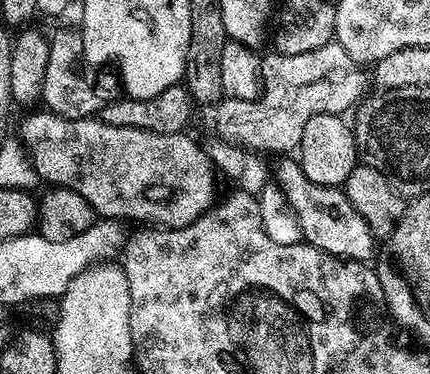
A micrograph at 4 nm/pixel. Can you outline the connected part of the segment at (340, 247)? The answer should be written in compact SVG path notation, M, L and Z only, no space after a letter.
M293 158L282 159L285 161L277 168L275 182L280 185L287 202L291 202L291 210L295 210L304 243L343 260L372 261L375 237L367 222L363 222L359 210L351 206L344 191L340 187L319 186L319 182L311 182L311 178L303 174L300 163L296 159L289 159Z

